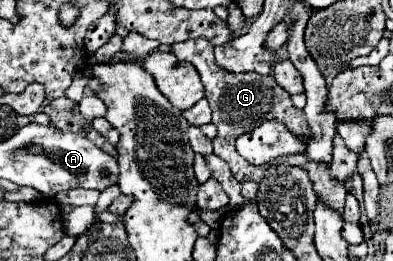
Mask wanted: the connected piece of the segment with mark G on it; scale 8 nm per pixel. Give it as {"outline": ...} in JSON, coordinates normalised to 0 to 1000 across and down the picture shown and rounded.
{"outline":[[[499,146],[499,153],[473,153],[473,161],[448,161],[438,169],[438,199],[448,207],[453,230],[483,238],[494,245],[494,261],[504,268],[514,322],[524,337],[524,375],[534,391],[539,414],[539,475],[555,490],[555,521],[539,536],[545,552],[545,590],[560,598],[570,621],[580,621],[590,667],[601,690],[626,697],[667,697],[677,636],[646,636],[636,621],[626,621],[595,567],[595,544],[606,521],[616,521],[621,506],[662,483],[677,460],[712,460],[718,475],[728,475],[733,490],[743,490],[743,506],[763,506],[763,521],[784,529],[784,475],[774,460],[774,429],[753,421],[743,406],[738,360],[728,360],[697,307],[692,291],[667,291],[651,276],[616,276],[616,284],[595,284],[580,276],[570,261],[560,261],[545,238],[545,199],[539,199],[539,169],[529,169],[529,153],[519,146]]]}

